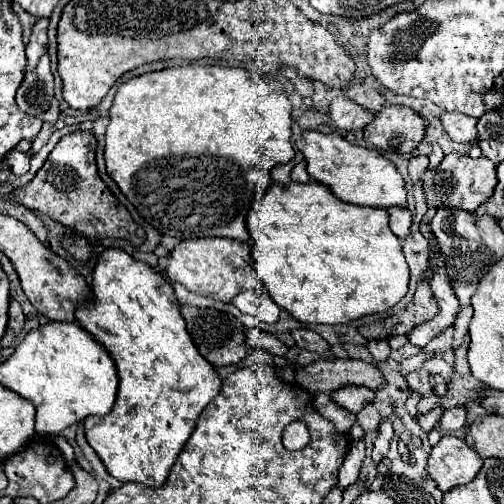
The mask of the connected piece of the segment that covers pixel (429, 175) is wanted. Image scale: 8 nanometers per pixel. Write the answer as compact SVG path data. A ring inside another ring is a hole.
M450 153L436 169L426 169L420 179L428 207L460 207L464 211L476 211L496 187L496 165L484 157L472 159L466 153Z

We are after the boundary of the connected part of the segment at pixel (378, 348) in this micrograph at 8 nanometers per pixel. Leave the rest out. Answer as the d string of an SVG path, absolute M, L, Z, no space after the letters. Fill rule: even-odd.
M370 340L367 348L374 357L374 360L378 361L378 363L385 361L391 353L388 340Z

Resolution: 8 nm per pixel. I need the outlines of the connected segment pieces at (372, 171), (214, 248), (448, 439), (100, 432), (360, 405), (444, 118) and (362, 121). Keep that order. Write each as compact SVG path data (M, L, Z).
M314 129L302 131L302 135L296 139L296 147L306 157L306 169L310 177L318 183L328 185L338 199L354 205L370 205L382 209L388 209L392 205L406 205L404 179L400 177L396 167L376 149L352 145L338 131L320 133Z
M218 237L180 241L168 257L166 277L168 281L180 283L196 295L210 297L222 303L230 303L240 291L256 289L260 285L260 277L256 275L256 269L252 267L250 245L238 243L232 239L218 239Z
M444 435L428 457L428 473L438 489L446 493L456 485L464 485L476 477L482 467L482 457L476 455L462 439Z
M106 249L96 259L90 289L92 299L78 303L76 321L106 347L108 355L114 359L120 385L112 413L104 417L94 415L84 421L86 439L106 465L108 473L118 481L138 481L148 487L162 487L178 453L192 435L198 415L218 395L220 379L216 369L194 347L172 285L154 267L136 261L122 249Z
M348 385L348 387L342 387L338 391L332 393L332 399L336 403L340 403L340 407L352 411L352 413L358 413L360 409L364 409L368 403L372 403L376 397L376 393L368 387L356 387L356 385Z
M444 111L440 115L440 121L444 125L444 131L458 143L470 143L476 139L476 121L474 117L460 115L460 113L448 113Z
M336 97L330 103L330 117L332 117L332 125L336 129L354 131L354 129L362 129L368 123L372 123L376 113L360 107L358 103L354 103L348 97Z

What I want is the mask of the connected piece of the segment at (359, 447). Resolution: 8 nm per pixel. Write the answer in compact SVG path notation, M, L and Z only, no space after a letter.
M352 441L350 453L346 455L346 459L340 467L340 473L338 473L338 485L342 489L346 489L348 485L352 485L358 479L362 459L364 459L364 443L362 441Z

